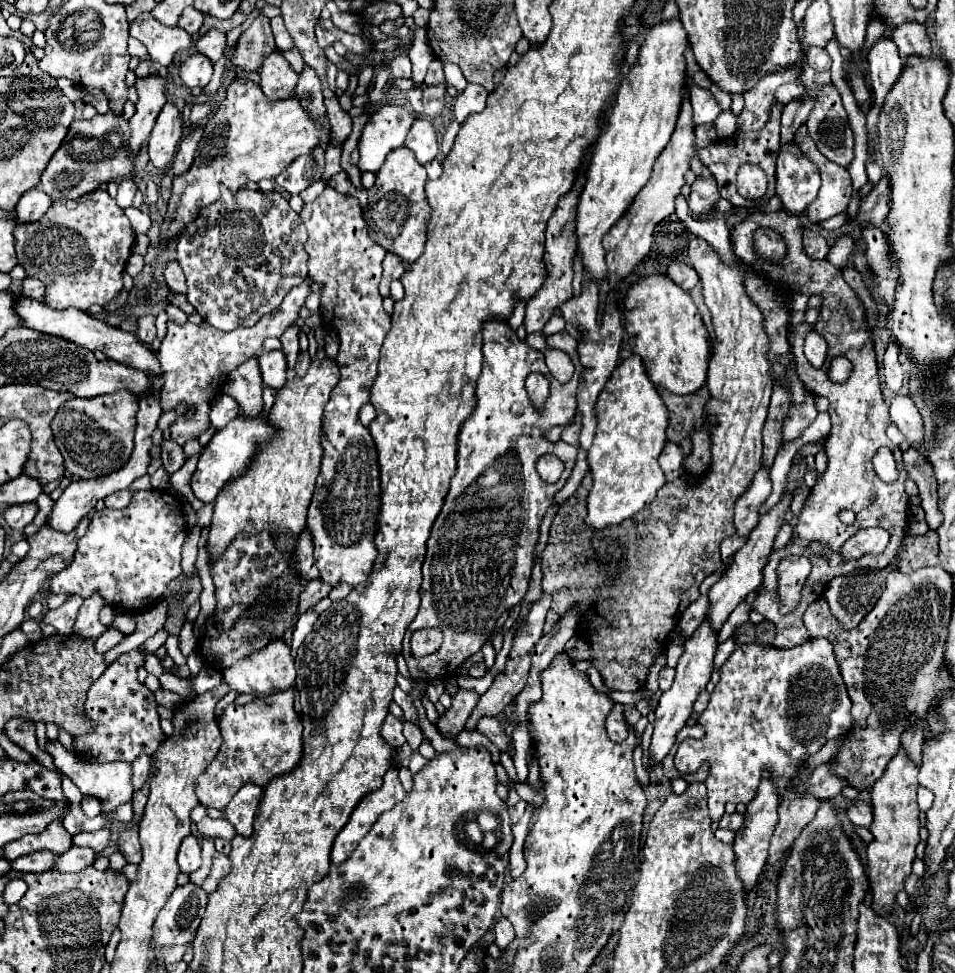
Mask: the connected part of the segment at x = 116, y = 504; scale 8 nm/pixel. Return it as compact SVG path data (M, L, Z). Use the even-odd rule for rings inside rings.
M125 489L125 491L117 491L113 495L109 495L105 499L105 507L113 507L113 509L121 509L121 507L127 507L131 501L131 491Z

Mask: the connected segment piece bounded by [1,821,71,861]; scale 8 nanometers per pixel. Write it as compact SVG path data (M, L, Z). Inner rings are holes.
M61 821L49 823L45 831L37 835L25 835L17 841L11 841L3 847L3 859L17 859L21 855L29 855L33 851L51 851L51 853L63 853L71 849L71 835L65 831Z

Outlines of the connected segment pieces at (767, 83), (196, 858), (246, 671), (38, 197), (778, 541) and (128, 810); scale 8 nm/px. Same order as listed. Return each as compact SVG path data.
M795 67L795 71L781 71L779 75L767 75L755 83L751 91L747 91L745 107L737 117L739 131L761 131L769 121L769 113L773 105L787 105L799 99L805 93L799 77L803 67Z
M189 835L189 839L183 839L177 861L179 861L181 871L187 875L201 867L201 845L195 835Z
M275 639L267 643L267 647L255 651L255 655L249 655L247 659L239 659L239 663L227 667L223 671L223 679L227 681L229 689L239 693L257 693L257 695L269 695L275 691L285 691L287 687L295 685L295 665L291 657L291 649L285 645L285 641Z
M35 187L19 199L19 203L15 207L15 215L17 215L19 223L33 223L33 221L41 219L49 207L51 207L51 199L47 199L47 195L43 195L43 191L39 191L39 187Z
M783 523L783 527L779 529L779 533L777 533L777 537L775 537L775 549L781 549L781 547L785 547L787 543L789 543L789 539L791 539L791 525L789 523Z
M131 801L119 805L117 811L115 811L115 815L111 815L111 817L117 819L117 821L121 821L121 823L131 823L131 819L133 819L133 807L131 807Z

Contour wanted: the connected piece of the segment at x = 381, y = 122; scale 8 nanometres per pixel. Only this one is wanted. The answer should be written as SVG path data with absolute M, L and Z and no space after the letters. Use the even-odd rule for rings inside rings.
M393 103L379 107L371 115L359 139L359 173L379 171L385 163L385 157L393 149L403 147L411 123L413 117L405 107Z

